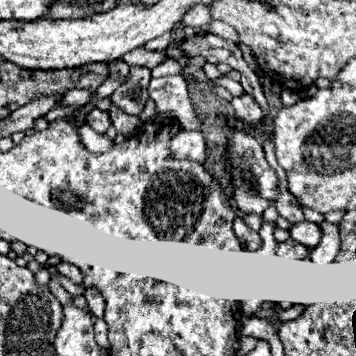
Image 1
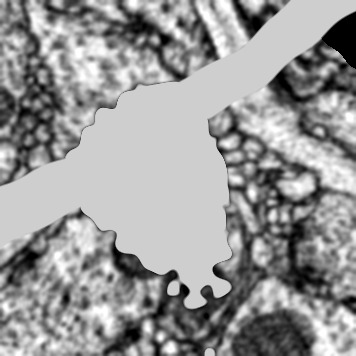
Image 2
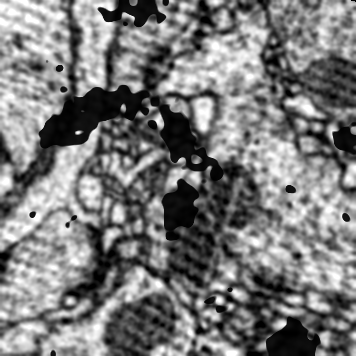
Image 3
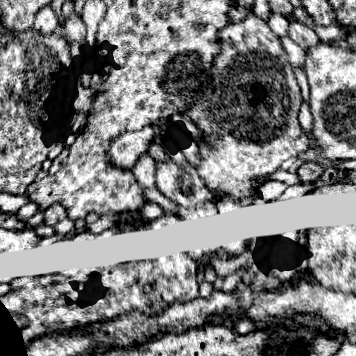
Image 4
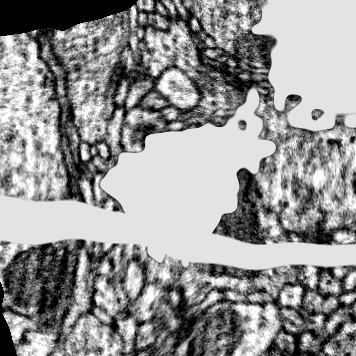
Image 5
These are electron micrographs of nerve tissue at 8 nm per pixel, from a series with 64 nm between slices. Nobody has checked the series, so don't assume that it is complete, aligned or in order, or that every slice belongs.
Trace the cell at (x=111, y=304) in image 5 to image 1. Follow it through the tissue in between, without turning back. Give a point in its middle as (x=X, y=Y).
(x=198, y=15)

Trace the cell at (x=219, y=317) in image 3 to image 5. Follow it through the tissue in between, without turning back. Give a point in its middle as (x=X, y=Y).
(x=293, y=322)

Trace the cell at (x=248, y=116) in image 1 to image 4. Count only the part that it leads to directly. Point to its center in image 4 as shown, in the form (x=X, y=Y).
(x=309, y=172)

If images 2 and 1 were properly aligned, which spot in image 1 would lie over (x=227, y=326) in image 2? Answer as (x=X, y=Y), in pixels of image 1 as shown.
(x=279, y=164)

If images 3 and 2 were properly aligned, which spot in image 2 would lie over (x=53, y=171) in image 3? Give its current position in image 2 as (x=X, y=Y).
(x=341, y=164)

